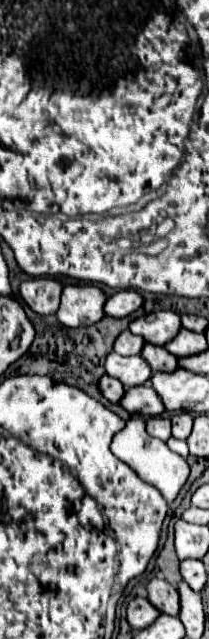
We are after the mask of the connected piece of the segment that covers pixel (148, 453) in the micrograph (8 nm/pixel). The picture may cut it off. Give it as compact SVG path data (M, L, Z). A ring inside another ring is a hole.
M132 417L126 421L126 427L112 439L112 453L118 459L122 459L126 465L130 465L142 481L154 485L168 503L172 503L178 497L180 489L184 487L190 475L188 463L184 457L170 451L164 441L154 439L146 433L146 421L142 417Z

